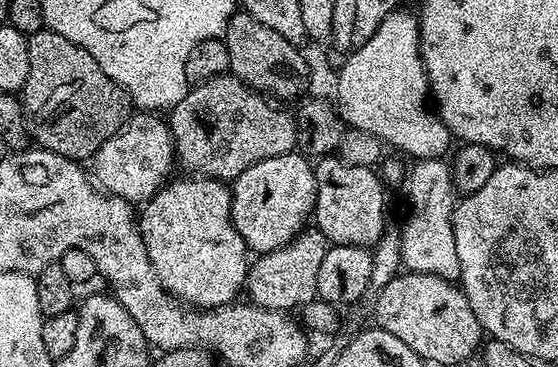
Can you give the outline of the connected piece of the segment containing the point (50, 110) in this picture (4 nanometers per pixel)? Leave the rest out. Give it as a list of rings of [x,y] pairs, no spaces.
[[[40,29],[37,33],[28,34],[29,50],[31,51],[31,75],[27,75],[27,83],[23,90],[23,104],[25,106],[25,117],[29,121],[30,138],[40,148],[50,149],[52,153],[58,153],[64,157],[69,157],[71,160],[81,163],[92,158],[94,153],[99,151],[99,147],[103,147],[103,143],[107,143],[107,139],[111,139],[115,134],[125,126],[125,122],[131,116],[131,102],[129,93],[119,83],[115,83],[115,79],[111,79],[107,75],[107,71],[103,71],[103,67],[99,67],[99,63],[95,63],[95,59],[91,55],[87,55],[87,51],[83,51],[83,47],[79,47],[75,43],[71,43],[71,39],[63,39],[63,35],[59,35],[50,29]]]

